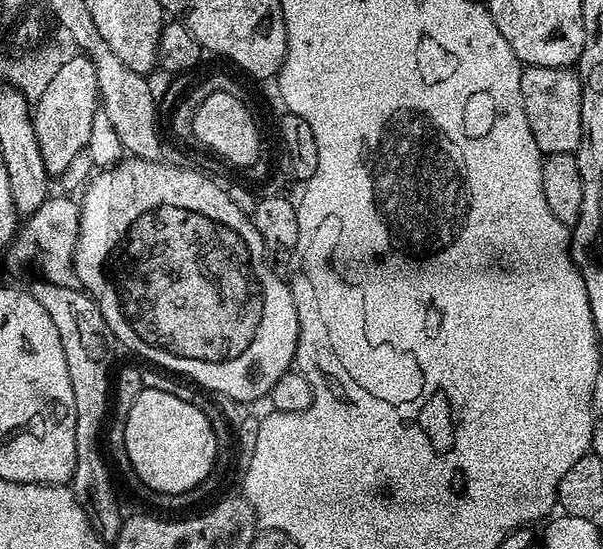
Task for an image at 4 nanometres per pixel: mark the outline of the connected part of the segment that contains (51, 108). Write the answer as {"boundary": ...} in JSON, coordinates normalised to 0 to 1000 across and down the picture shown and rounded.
{"boundary":[[[123,97],[123,106],[109,104],[98,131],[86,140],[85,153],[73,162],[71,175],[65,177],[53,195],[51,206],[58,226],[58,255],[65,255],[65,277],[71,284],[71,299],[83,321],[96,321],[104,306],[118,299],[124,277],[133,277],[151,255],[151,219],[158,219],[164,199],[164,146],[158,138],[158,117],[139,98]]]}

